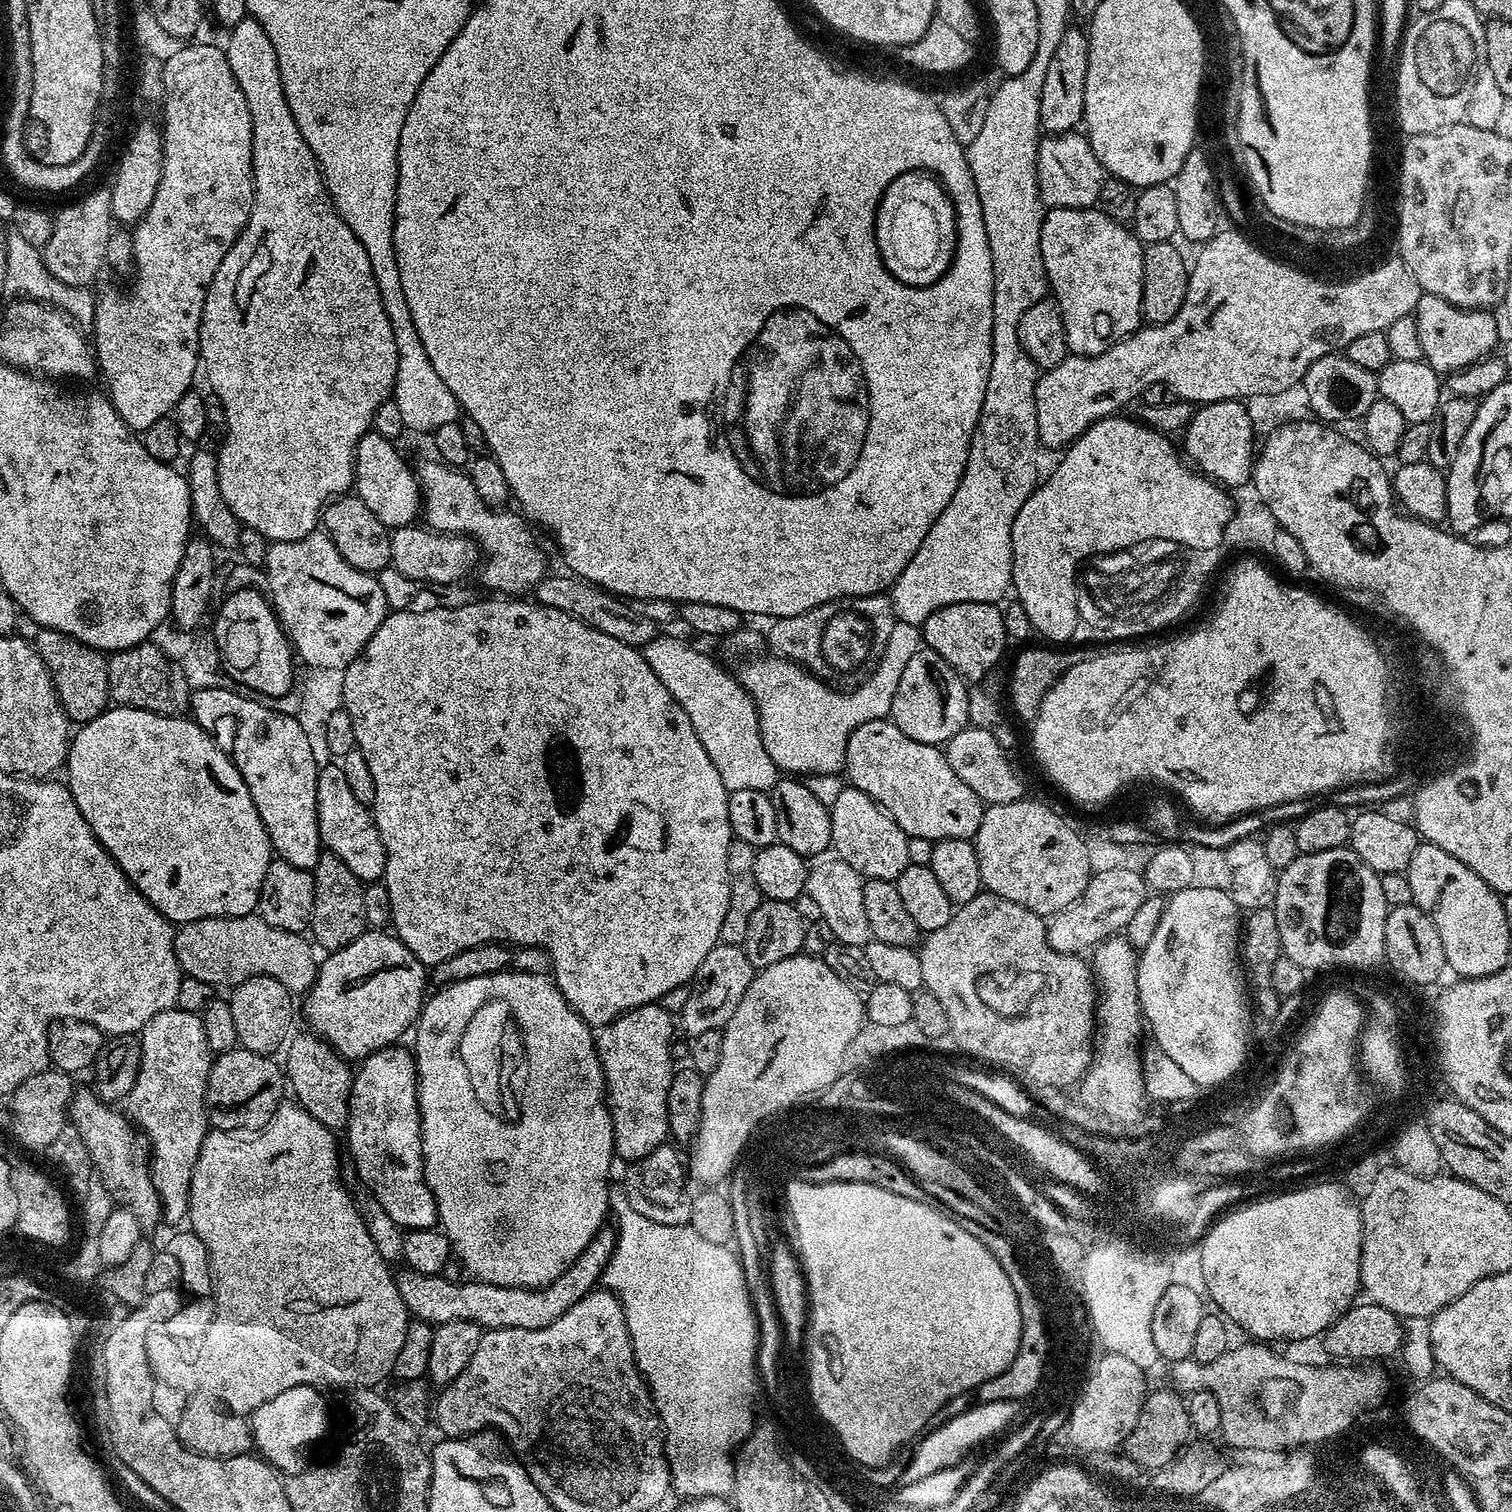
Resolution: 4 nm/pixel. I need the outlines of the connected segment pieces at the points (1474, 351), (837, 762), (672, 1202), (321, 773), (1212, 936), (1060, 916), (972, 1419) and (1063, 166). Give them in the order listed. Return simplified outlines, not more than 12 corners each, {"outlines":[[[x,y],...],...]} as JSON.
{"outlines":[[[1429,292],[1414,315],[1423,360],[1461,372],[1497,351],[1491,311]],[[897,622],[849,692],[782,656],[742,661],[781,773],[837,775],[889,715],[921,629]],[[668,1142],[629,1163],[622,1192],[662,1226],[690,1224],[689,1177]],[[336,762],[316,774],[320,843],[364,884],[386,846]],[[1167,897],[1140,1011],[1204,1090],[1238,1073],[1242,909]],[[1102,870],[1047,921],[1071,956],[1123,933],[1150,894],[1143,871]],[[1011,1403],[975,1406],[929,1431],[903,1487],[959,1465],[1002,1431]],[[1045,135],[1040,199],[1090,208],[1106,179],[1087,135]]]}

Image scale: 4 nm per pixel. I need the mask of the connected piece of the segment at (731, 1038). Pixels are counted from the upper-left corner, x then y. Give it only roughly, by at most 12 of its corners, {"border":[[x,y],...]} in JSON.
{"border":[[821,957],[759,969],[690,1144],[719,1185],[757,1120],[824,1088],[865,1021]]}

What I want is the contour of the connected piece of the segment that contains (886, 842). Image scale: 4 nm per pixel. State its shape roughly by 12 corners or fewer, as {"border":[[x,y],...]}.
{"border":[[862,790],[830,805],[832,848],[858,874],[895,882],[908,835]]}

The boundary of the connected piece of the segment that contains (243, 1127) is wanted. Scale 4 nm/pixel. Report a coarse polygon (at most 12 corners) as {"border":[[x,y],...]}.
{"border":[[231,1048],[208,1075],[208,1122],[259,1130],[286,1096],[272,1056]]}

